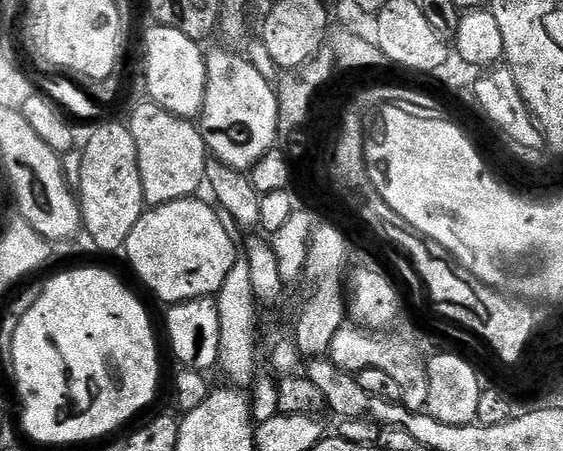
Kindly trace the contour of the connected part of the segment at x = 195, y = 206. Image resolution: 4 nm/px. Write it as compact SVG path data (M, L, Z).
M193 196L145 209L126 240L123 253L128 254L133 272L164 304L219 295L226 276L230 276L230 268L234 268L238 260L237 239L222 228L220 210L208 202Z

